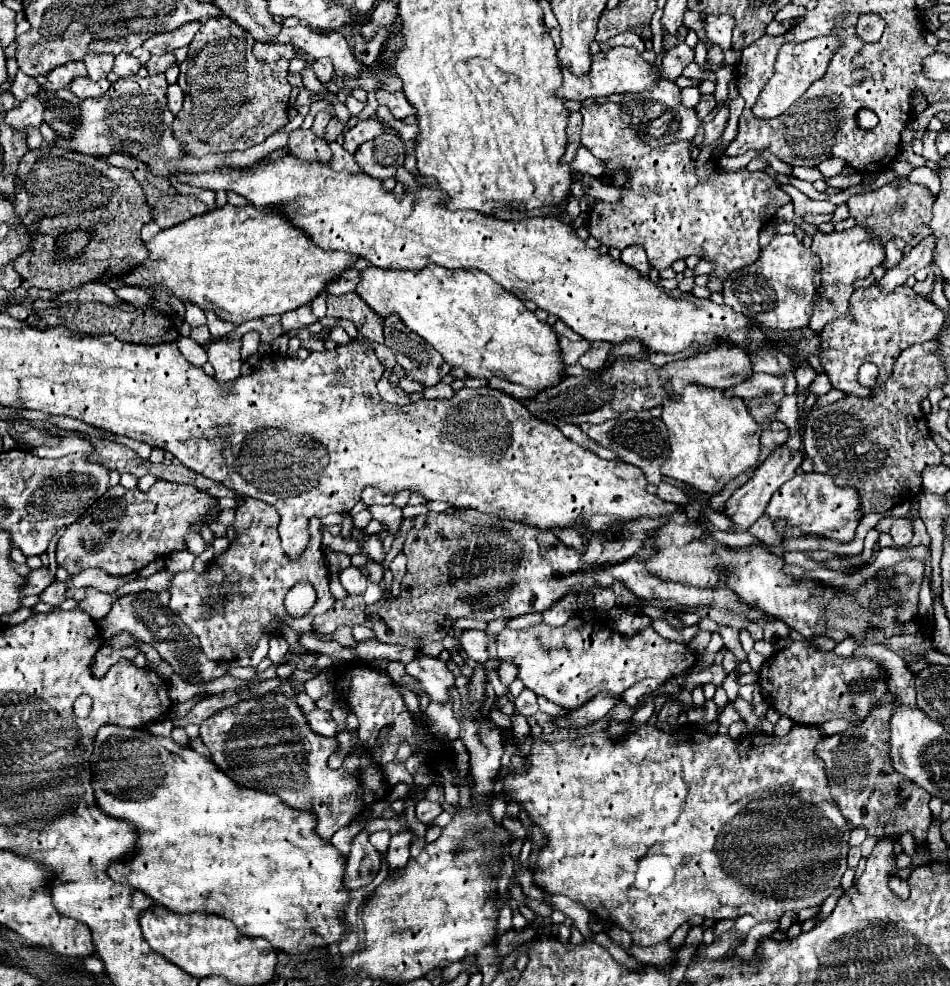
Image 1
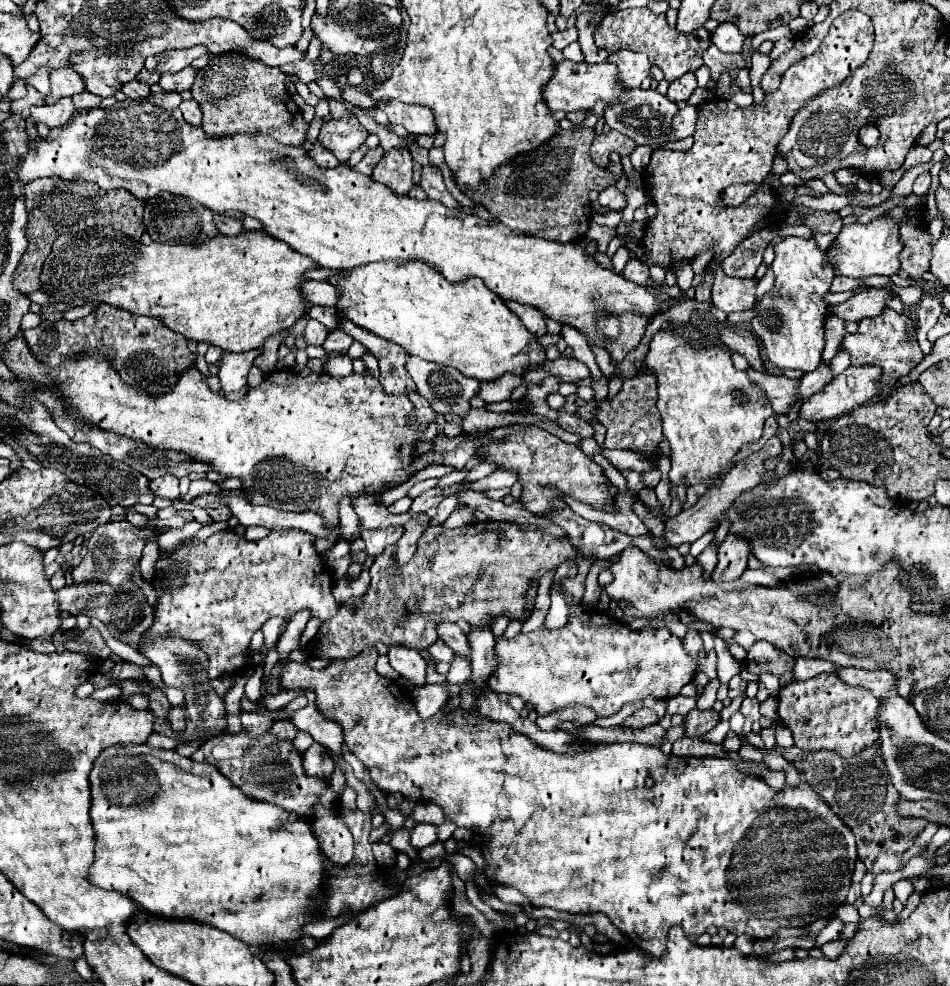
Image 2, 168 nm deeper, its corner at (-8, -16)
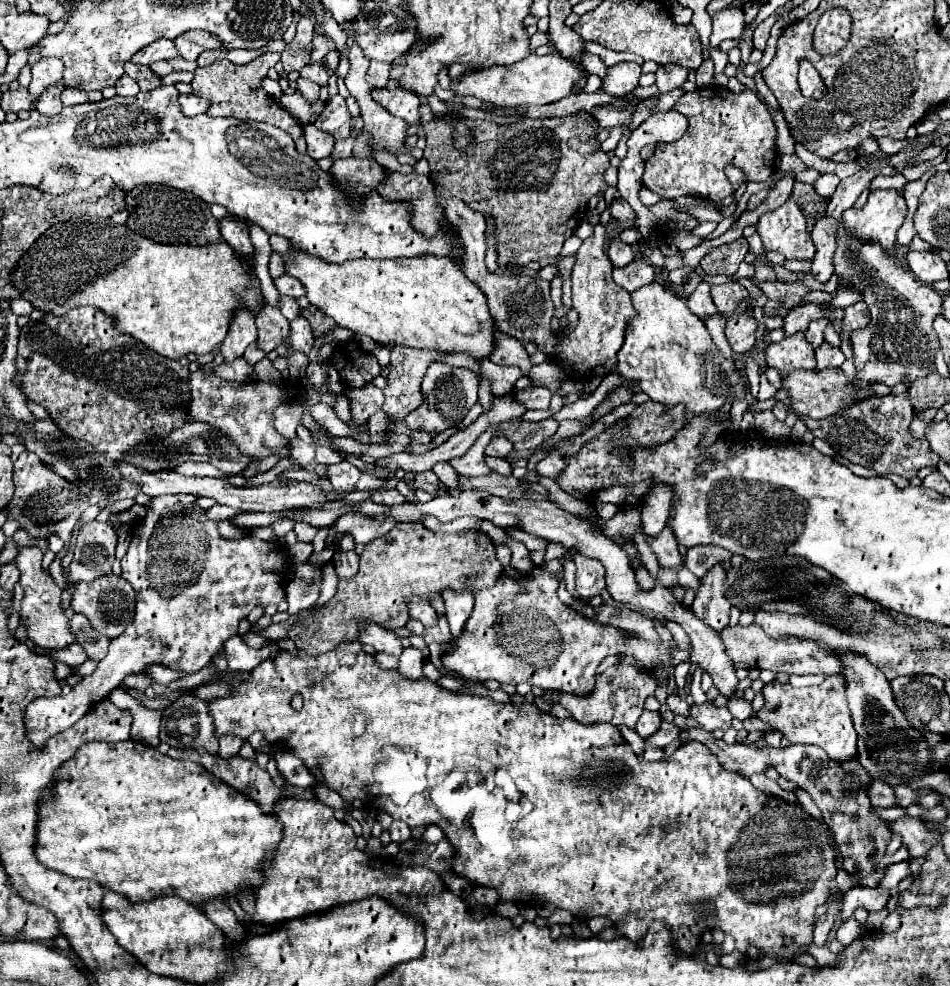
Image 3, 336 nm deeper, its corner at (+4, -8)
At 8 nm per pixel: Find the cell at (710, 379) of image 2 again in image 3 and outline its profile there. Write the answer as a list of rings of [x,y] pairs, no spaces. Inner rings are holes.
[[[651,282],[635,292],[631,292],[631,300],[635,304],[637,316],[627,322],[625,328],[625,342],[621,350],[617,352],[619,360],[619,374],[625,378],[635,378],[639,380],[639,386],[645,394],[649,394],[651,400],[659,400],[667,408],[675,404],[685,404],[687,418],[695,414],[707,414],[719,410],[725,400],[735,400],[735,398],[745,398],[745,378],[743,374],[733,366],[733,360],[727,360],[719,348],[713,344],[705,324],[701,318],[689,312],[687,304],[667,292],[659,282]]]

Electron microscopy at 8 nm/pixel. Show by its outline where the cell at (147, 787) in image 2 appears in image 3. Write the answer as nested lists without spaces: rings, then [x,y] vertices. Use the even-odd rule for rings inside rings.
[[[127,740],[127,742],[87,742],[83,744],[75,756],[71,756],[67,762],[59,766],[55,772],[51,786],[45,788],[47,792],[39,798],[39,820],[37,820],[37,836],[35,836],[35,856],[37,860],[51,870],[57,870],[61,874],[67,874],[71,878],[85,878],[99,882],[105,890],[113,890],[129,898],[131,902],[147,902],[161,896],[181,896],[187,902],[201,906],[203,902],[211,898],[225,898],[233,896],[237,898],[237,886],[247,884],[249,890],[255,890],[263,880],[265,864],[269,864],[269,858],[275,854],[275,846],[283,838],[283,826],[279,824],[279,818],[275,814],[263,814],[257,804],[251,804],[247,796],[235,792],[233,788],[227,788],[219,778],[211,776],[201,764],[191,764],[189,760],[173,760],[165,754],[161,754],[157,748]]]

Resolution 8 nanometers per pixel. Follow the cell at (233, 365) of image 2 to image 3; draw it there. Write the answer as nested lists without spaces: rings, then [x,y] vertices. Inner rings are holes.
[[[237,308],[231,320],[231,328],[221,344],[221,354],[225,362],[233,362],[235,358],[243,356],[245,348],[255,340],[257,340],[255,314],[247,308]]]

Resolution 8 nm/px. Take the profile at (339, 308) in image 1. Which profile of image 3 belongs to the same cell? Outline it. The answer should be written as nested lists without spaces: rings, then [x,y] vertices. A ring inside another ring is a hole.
[[[395,346],[391,350],[391,374],[387,376],[387,388],[385,392],[385,404],[383,404],[383,412],[391,418],[391,420],[403,420],[409,412],[413,412],[415,408],[421,406],[423,402],[423,394],[421,394],[421,380],[429,368],[429,364],[433,362],[445,362],[457,368],[469,368],[471,372],[479,374],[481,370],[481,360],[473,358],[469,354],[445,354],[441,350],[419,350],[419,348],[409,348],[409,346]]]

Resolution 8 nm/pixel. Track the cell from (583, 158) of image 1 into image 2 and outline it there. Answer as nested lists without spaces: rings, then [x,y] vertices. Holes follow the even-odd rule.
[[[609,184],[599,190],[599,204],[609,210],[623,210],[625,208],[625,196],[617,190],[615,184]]]

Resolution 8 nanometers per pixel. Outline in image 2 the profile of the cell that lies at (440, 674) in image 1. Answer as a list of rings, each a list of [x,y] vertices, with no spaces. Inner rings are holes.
[[[391,646],[387,654],[391,666],[405,678],[409,680],[415,688],[425,686],[427,680],[427,660],[411,648],[405,646]]]

